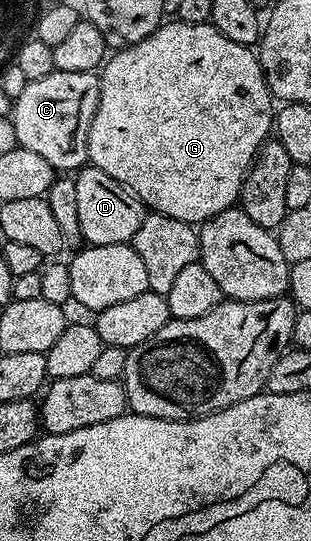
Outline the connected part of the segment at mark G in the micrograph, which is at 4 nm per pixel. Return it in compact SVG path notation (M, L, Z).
M165 21L147 37L143 37L143 41L114 50L100 68L99 78L99 105L95 109L95 117L91 117L91 129L87 133L89 163L92 166L103 169L107 177L115 177L115 181L119 181L119 185L123 185L135 197L139 197L150 212L175 217L175 221L200 225L232 208L240 200L241 185L245 182L245 176L248 175L258 151L270 138L275 127L275 100L269 94L269 86L261 68L258 52L252 46L231 41L209 21L203 24Z

